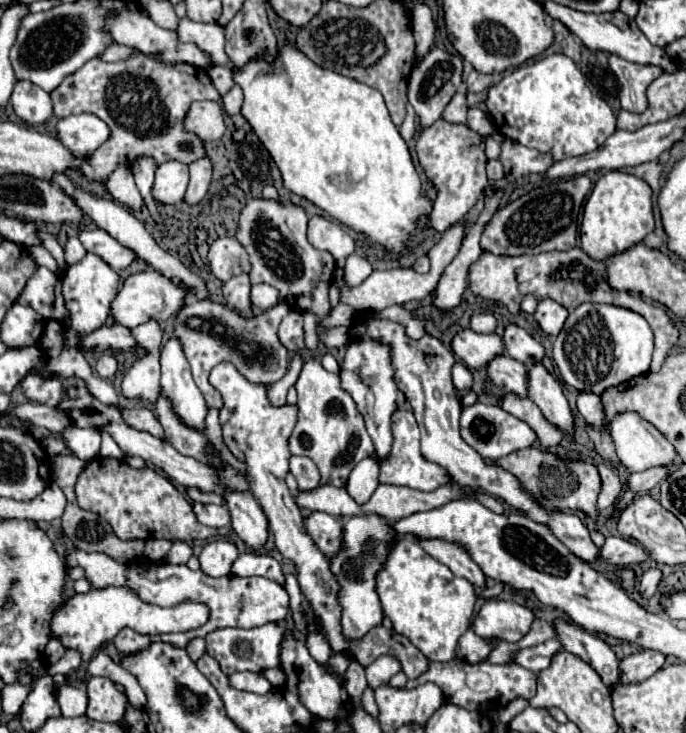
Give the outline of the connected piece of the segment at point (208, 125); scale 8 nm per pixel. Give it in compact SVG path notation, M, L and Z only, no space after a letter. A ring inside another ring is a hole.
M193 102L185 116L185 130L197 134L203 142L215 142L223 136L223 112L217 102Z

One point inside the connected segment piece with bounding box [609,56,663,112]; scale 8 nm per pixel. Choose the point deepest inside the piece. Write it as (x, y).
(634, 78)

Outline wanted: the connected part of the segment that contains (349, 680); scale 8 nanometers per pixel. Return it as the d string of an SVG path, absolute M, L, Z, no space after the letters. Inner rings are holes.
M351 660L351 666L345 674L345 688L347 688L349 696L353 698L355 708L363 708L361 698L363 698L363 692L367 688L367 678L365 678L365 668L355 660Z

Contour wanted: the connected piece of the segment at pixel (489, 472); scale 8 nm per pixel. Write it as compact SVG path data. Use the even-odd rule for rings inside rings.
M365 320L357 322L351 326L351 338L377 338L381 342L387 342L393 346L393 366L395 366L395 378L399 384L399 390L407 396L409 404L413 406L413 414L417 418L417 424L421 428L421 454L425 454L427 462L443 466L451 478L461 486L461 488L473 488L473 490L483 490L515 510L521 510L527 518L547 526L575 556L579 556L585 562L597 562L601 560L601 548L597 548L589 536L587 526L583 520L573 514L573 512L563 512L563 510L547 510L541 506L533 494L521 486L519 478L503 470L501 466L483 460L469 444L465 444L459 436L459 414L461 414L461 404L455 394L455 386L451 384L451 366L455 364L455 356L449 348L445 348L437 338L425 336L419 342L407 338L405 330L401 324L391 322L391 320Z

